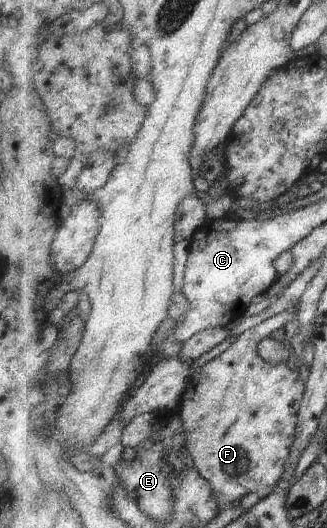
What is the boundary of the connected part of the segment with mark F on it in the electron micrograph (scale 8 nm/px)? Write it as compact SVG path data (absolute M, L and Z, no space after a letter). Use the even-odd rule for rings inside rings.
M297 305L294 310L282 312L245 331L219 356L195 368L183 395L180 415L187 431L187 451L199 474L211 483L222 509L248 493L256 493L260 499L270 495L290 457L307 384L302 381L298 370L290 369L286 362L275 364L265 360L259 354L259 343L270 337L276 329L282 329L288 321L292 321L294 315L296 318L296 310Z

